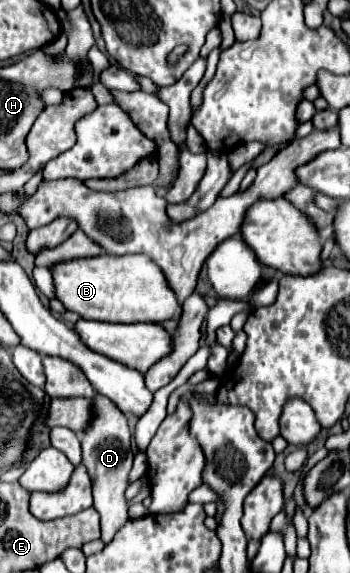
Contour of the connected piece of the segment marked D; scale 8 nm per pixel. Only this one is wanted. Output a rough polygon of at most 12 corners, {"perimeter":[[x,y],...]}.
{"perimeter":[[94,395],[82,463],[94,483],[102,541],[128,521],[130,429]]}

